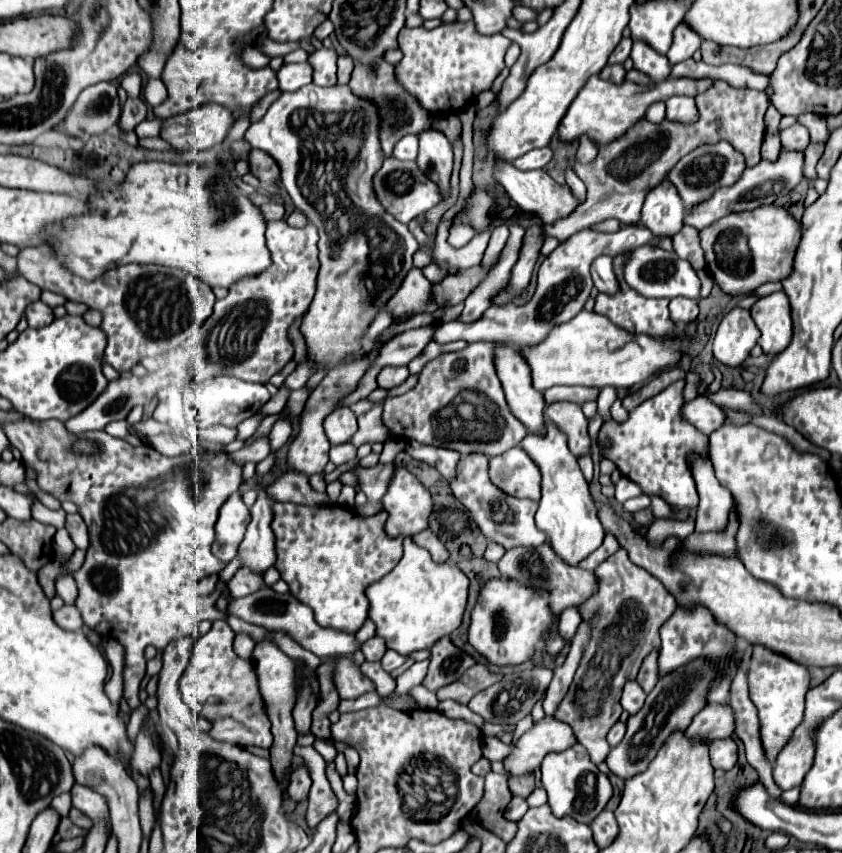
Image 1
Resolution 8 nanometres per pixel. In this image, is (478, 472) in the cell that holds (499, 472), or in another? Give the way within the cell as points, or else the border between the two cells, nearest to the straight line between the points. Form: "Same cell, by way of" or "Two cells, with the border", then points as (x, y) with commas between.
Two cells, with the border (491, 457), (488, 474), (490, 475), (490, 480), (496, 486), (499, 486), (506, 494), (516, 496), (516, 498), (531, 498), (532, 500), (539, 501)

